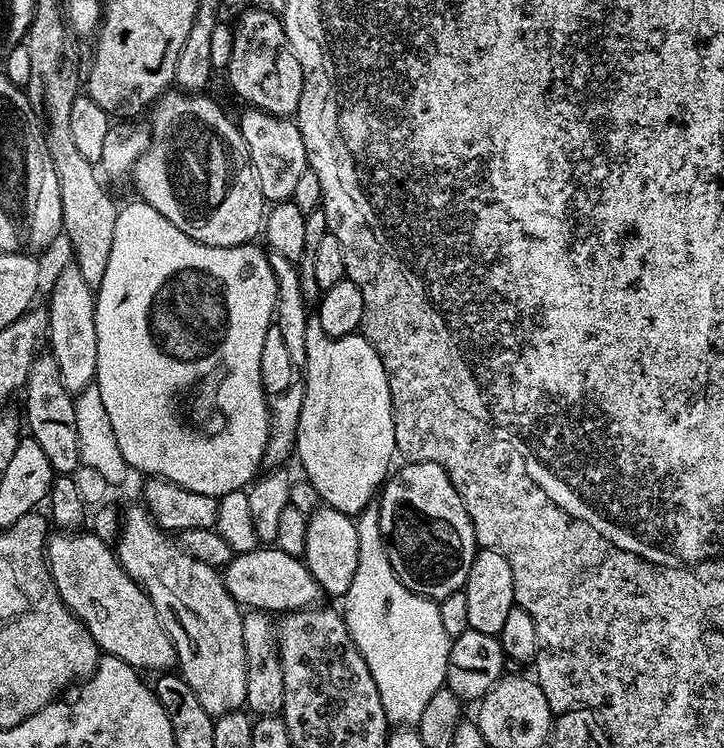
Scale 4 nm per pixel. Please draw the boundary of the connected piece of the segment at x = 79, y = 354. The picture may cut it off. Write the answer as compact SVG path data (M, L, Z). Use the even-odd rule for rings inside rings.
M68 262L68 265L57 274L56 281L52 284L52 293L49 294L48 301L46 301L46 307L48 310L48 335L46 340L49 345L52 343L50 353L54 358L54 362L58 362L58 374L62 374L62 386L66 386L66 390L70 393L79 394L92 386L96 378L96 367L98 366L98 330L96 329L96 293L90 286L86 286L86 282L82 282L82 274L77 270L75 263Z

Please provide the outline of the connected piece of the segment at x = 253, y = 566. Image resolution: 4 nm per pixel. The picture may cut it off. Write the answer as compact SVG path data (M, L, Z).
M258 546L249 552L235 553L231 562L224 565L222 575L233 600L248 610L269 614L296 612L300 608L319 605L323 601L320 599L326 596L301 557L286 554L275 546Z

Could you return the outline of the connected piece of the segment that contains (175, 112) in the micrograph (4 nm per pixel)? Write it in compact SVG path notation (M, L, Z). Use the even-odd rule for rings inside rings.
M183 90L165 91L151 112L152 126L147 148L137 158L130 173L130 180L136 183L135 195L154 206L166 222L182 230L182 234L191 240L219 248L253 243L264 227L266 201L237 121L233 117L231 120L208 94L189 94Z

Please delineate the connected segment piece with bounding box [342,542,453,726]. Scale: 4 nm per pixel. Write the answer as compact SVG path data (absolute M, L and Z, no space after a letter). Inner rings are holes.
M380 542L377 543L376 552L361 550L358 554L358 570L354 570L354 582L350 582L350 590L346 590L342 604L342 615L352 640L362 658L366 658L370 674L374 674L378 694L382 694L382 706L388 715L389 725L415 726L422 718L422 710L426 710L430 698L445 687L448 678L453 637L448 636L442 626L439 603L402 586L398 574L394 574L394 566L390 566L390 554L386 554L385 544Z

